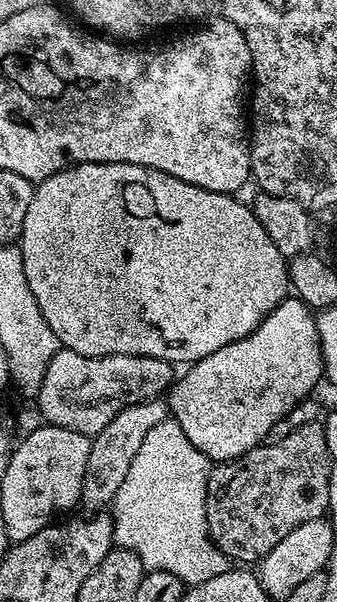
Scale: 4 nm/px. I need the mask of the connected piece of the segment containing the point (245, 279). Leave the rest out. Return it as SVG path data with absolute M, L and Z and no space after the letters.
M79 162L70 164L66 166L65 169L52 174L47 180L36 183L33 199L30 202L30 208L27 209L27 214L23 219L23 226L19 237L19 249L23 256L23 272L27 276L27 284L31 288L31 292L39 304L39 312L43 312L43 320L47 320L51 332L55 332L58 343L60 343L64 349L70 350L71 352L79 352L83 356L91 356L92 358L111 356L112 354L130 354L131 356L158 358L170 364L178 364L177 362L192 364L198 362L203 356L211 356L211 352L219 352L219 348L223 348L230 342L234 342L251 333L253 329L269 315L269 312L274 310L274 308L284 300L291 290L287 260L281 255L279 248L275 248L271 236L267 236L263 224L259 224L259 220L253 215L252 209L250 209L248 205L237 203L231 194L211 192L207 188L199 188L195 184L187 184L183 180L179 180L175 176L171 176L162 170L153 170L150 166L140 166L139 164L131 164L130 162Z

